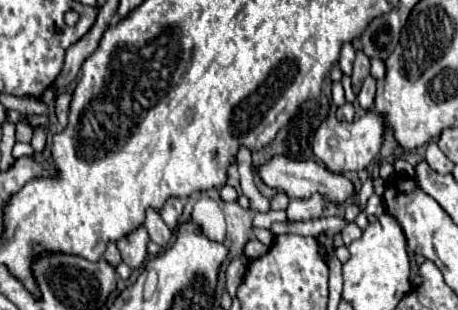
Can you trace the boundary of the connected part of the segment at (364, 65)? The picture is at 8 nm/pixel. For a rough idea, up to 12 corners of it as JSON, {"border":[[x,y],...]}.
{"border":[[356,52],[352,88],[358,94],[370,74],[370,58]]}

